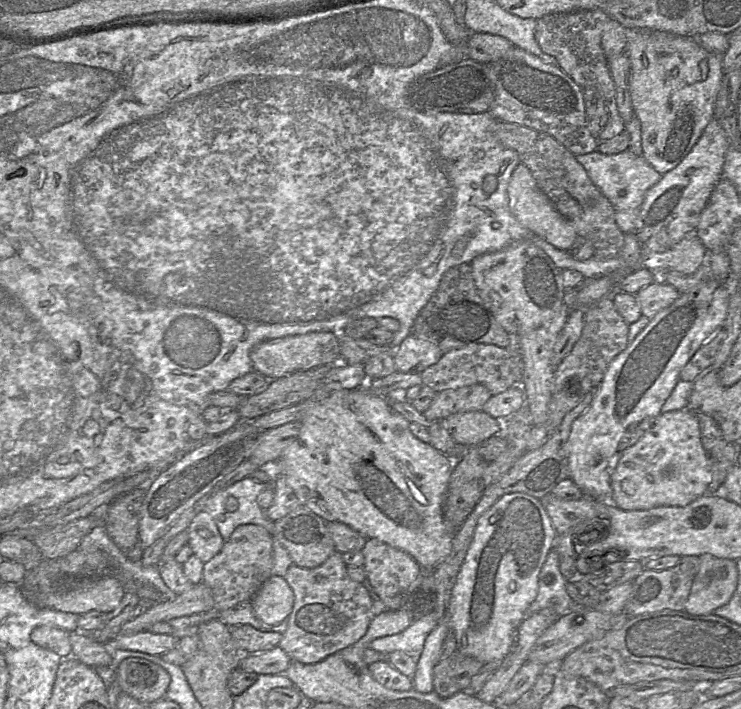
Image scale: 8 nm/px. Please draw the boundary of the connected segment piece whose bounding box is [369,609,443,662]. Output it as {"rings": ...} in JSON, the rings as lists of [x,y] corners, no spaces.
{"rings":[[[435,611],[414,621],[404,631],[374,639],[369,648],[383,653],[403,651],[417,662],[428,634],[442,623],[443,613]]]}

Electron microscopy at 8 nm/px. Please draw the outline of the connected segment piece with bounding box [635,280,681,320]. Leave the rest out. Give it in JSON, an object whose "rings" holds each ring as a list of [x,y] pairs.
{"rings":[[[656,280],[635,295],[642,315],[650,320],[659,311],[669,307],[681,294],[671,285],[662,280]]]}

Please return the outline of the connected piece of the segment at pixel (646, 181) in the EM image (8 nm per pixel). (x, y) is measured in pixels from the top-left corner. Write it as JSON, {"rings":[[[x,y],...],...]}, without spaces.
{"rings":[[[629,149],[612,155],[595,150],[587,154],[575,155],[575,158],[616,211],[640,208],[648,189],[662,177],[643,156],[635,155]]]}

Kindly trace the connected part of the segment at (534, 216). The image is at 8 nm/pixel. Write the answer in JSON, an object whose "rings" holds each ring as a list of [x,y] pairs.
{"rings":[[[523,163],[514,169],[508,184],[508,205],[515,219],[536,236],[560,250],[569,250],[577,238],[575,228],[554,207],[538,188],[530,170]]]}

